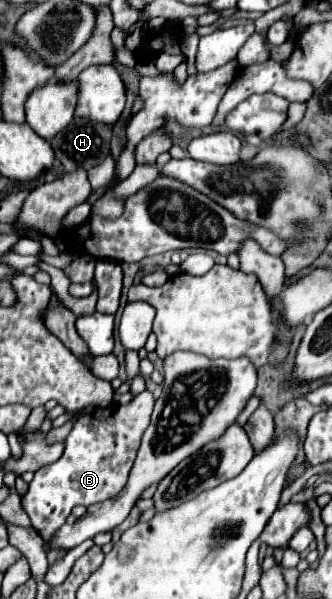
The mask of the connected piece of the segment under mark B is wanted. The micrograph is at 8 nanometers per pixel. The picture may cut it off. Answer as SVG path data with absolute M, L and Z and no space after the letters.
M144 391L128 405L110 405L106 409L94 409L88 415L82 415L70 435L66 437L64 455L34 473L34 479L28 491L22 495L22 509L28 513L32 527L40 533L42 539L50 539L54 531L64 525L66 517L76 505L94 505L110 497L116 497L132 469L136 451L142 439L142 433L150 425L150 415L154 407L152 393Z

